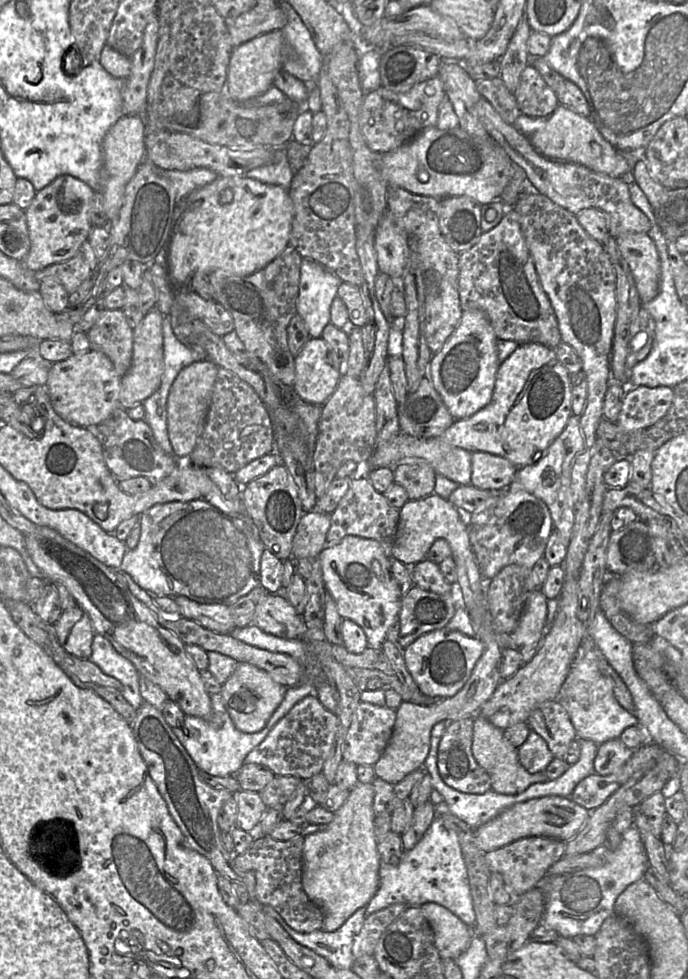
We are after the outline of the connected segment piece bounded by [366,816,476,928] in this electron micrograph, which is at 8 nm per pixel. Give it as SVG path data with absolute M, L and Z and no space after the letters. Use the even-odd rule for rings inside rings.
M440 816L435 817L414 848L403 852L397 865L380 863L379 886L367 905L366 916L396 903L420 907L427 902L444 906L470 928L475 925L476 917L468 873L458 836L443 825Z

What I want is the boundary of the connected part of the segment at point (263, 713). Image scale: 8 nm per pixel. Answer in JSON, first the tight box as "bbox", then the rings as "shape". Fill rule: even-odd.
{"bbox":[221,663,288,733],"shape":[[[238,663],[236,670],[222,685],[221,695],[234,726],[244,733],[261,731],[281,704],[288,690],[264,670],[248,663]]]}

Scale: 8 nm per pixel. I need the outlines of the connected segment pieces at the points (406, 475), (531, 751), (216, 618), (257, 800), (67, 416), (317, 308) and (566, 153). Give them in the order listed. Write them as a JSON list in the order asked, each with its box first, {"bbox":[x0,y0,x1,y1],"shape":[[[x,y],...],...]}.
[{"bbox":[394,462,436,500],"shape":[[[406,462],[394,466],[394,483],[401,485],[409,500],[418,500],[434,492],[436,473],[426,462]]]},{"bbox":[518,730,554,774],"shape":[[[531,730],[527,739],[518,747],[518,758],[521,765],[530,774],[536,774],[545,770],[554,756],[546,741]]]},{"bbox":[175,596,235,634],"shape":[[[175,596],[185,618],[219,634],[230,634],[235,629],[230,607],[221,604],[200,604],[185,596]]]},{"bbox":[236,791,267,833],"shape":[[[238,791],[236,828],[249,833],[257,833],[259,823],[267,811],[259,793],[252,791]]]},{"bbox":[46,349,121,428],"shape":[[[90,349],[51,364],[46,386],[52,407],[62,420],[80,427],[94,428],[120,407],[121,380],[111,360],[102,352]]]},{"bbox":[297,258,342,338],"shape":[[[302,258],[297,314],[303,318],[310,338],[321,337],[323,329],[330,323],[330,308],[341,283],[342,281],[323,265],[311,259]]]},{"bbox":[528,104,631,178],"shape":[[[558,104],[548,117],[546,125],[528,138],[534,149],[548,159],[578,164],[615,178],[631,173],[631,168],[621,151],[602,136],[588,117],[580,115],[567,106]]]}]

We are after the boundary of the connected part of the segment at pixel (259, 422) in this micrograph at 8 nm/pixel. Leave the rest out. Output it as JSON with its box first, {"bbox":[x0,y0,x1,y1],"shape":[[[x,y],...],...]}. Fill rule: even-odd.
{"bbox":[188,367,274,475],"shape":[[[219,367],[205,428],[188,456],[190,462],[203,468],[218,467],[234,475],[250,462],[274,451],[274,428],[262,400],[235,373]]]}

